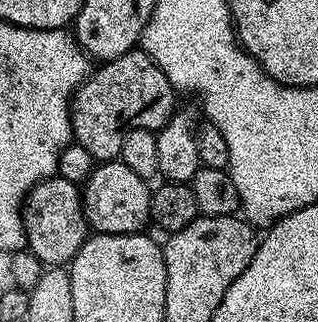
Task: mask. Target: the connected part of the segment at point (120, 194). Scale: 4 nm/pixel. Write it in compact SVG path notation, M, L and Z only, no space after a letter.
M121 160L99 163L81 189L86 222L95 233L103 236L133 236L141 233L145 229L142 227L151 223L151 191L151 185L142 180L140 174L132 174L132 170L128 170L128 166L124 166Z

